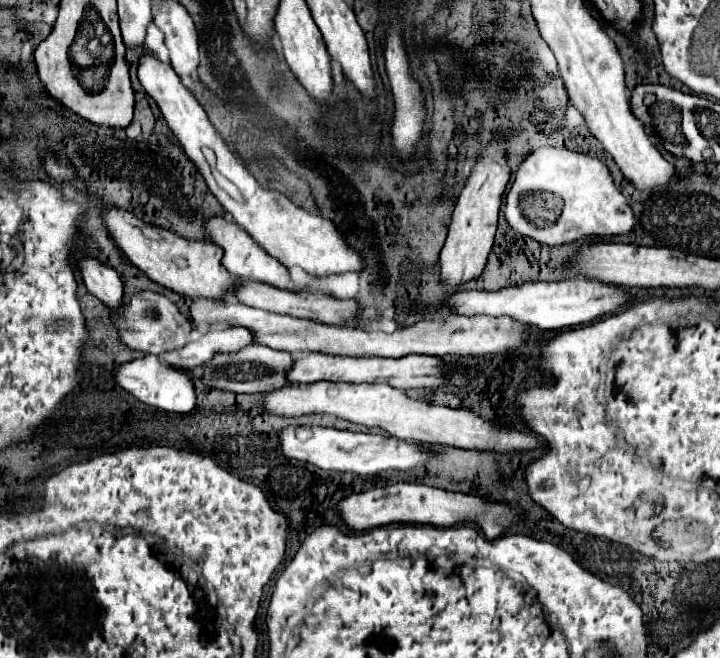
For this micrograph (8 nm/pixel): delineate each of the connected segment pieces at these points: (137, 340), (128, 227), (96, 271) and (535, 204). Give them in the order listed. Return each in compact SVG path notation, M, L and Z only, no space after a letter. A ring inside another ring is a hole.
M152 290L136 292L128 300L128 304L124 304L122 310L118 310L112 316L112 324L116 326L120 340L128 348L142 350L142 352L148 352L148 354L160 354L164 350L184 346L186 334L192 328L190 320L184 314L180 314L180 310L164 294L158 294L158 292L152 292ZM166 334L168 334L168 340L166 340Z
M100 200L100 214L102 214L102 224L106 226L108 236L114 240L114 244L150 280L174 292L188 296L204 296L204 298L222 298L236 284L236 278L232 278L226 272L226 268L220 264L224 254L220 246L206 240L182 238L172 230L146 224L132 212L106 204L102 200Z
M80 256L78 268L82 272L88 292L98 296L110 312L116 312L122 302L122 280L120 274L110 266L92 256Z
M546 146L534 150L520 162L514 184L508 192L506 218L508 226L516 230L520 236L532 238L546 246L572 244L586 236L624 236L632 232L636 226L632 206L628 204L626 196L616 188L610 168L600 158L570 152L568 148L546 148Z

